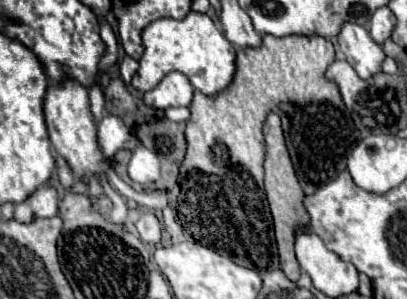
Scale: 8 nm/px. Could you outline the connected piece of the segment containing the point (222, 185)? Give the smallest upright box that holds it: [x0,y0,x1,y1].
[178,37,358,271]

